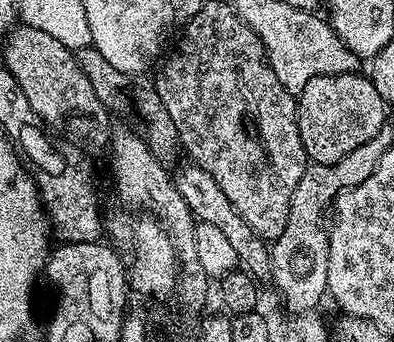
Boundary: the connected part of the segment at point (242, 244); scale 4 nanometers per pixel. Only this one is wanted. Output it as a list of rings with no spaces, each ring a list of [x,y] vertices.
[[[185,163],[176,170],[175,180],[179,195],[183,195],[183,200],[187,202],[187,207],[191,207],[198,222],[213,224],[230,241],[231,248],[235,251],[244,272],[257,279],[268,278],[271,273],[270,246],[262,237],[255,235],[255,231],[251,231],[251,227],[247,227],[247,223],[241,218],[239,211],[235,211],[235,207],[231,207],[231,199],[227,199],[227,195],[223,195],[223,191],[219,191],[215,179],[211,179],[211,175],[207,175],[207,171],[203,171],[203,167]]]

